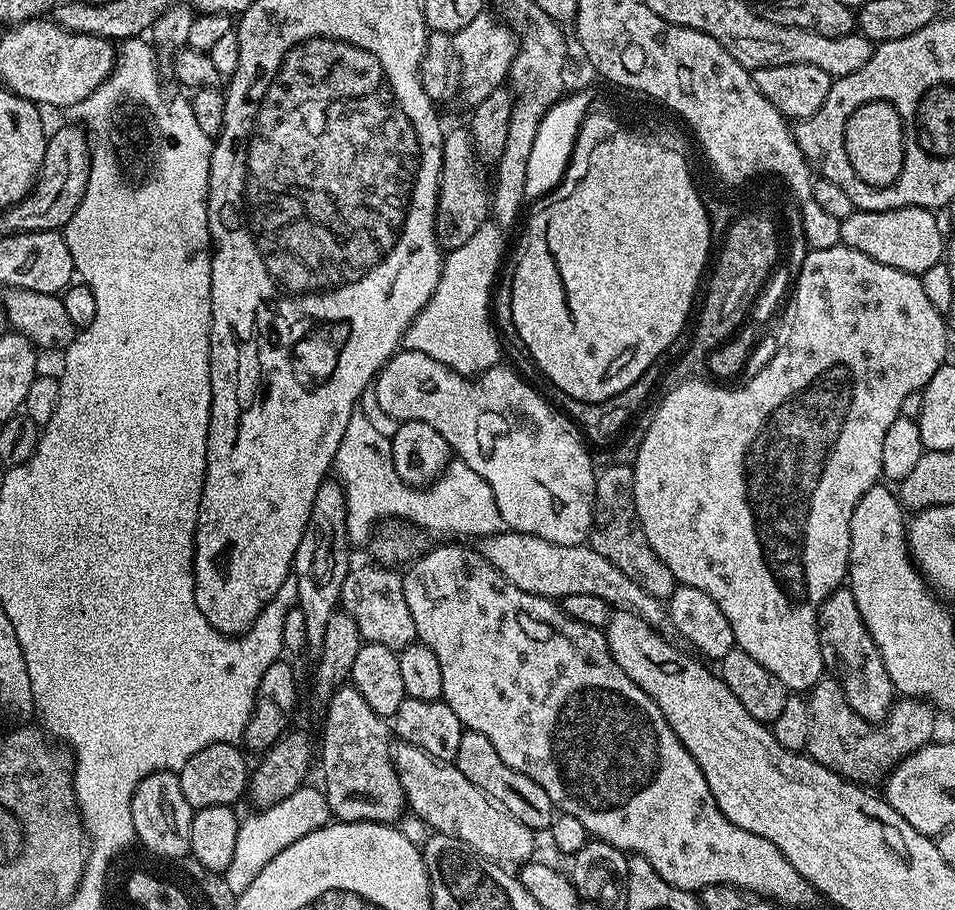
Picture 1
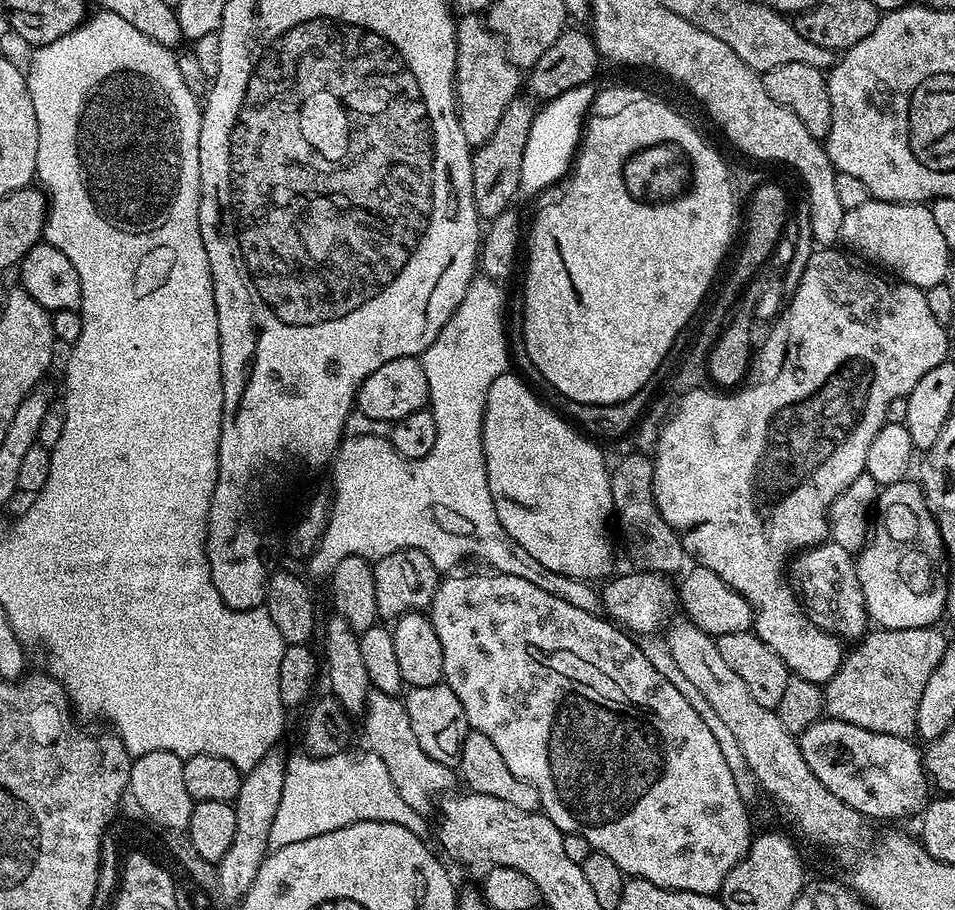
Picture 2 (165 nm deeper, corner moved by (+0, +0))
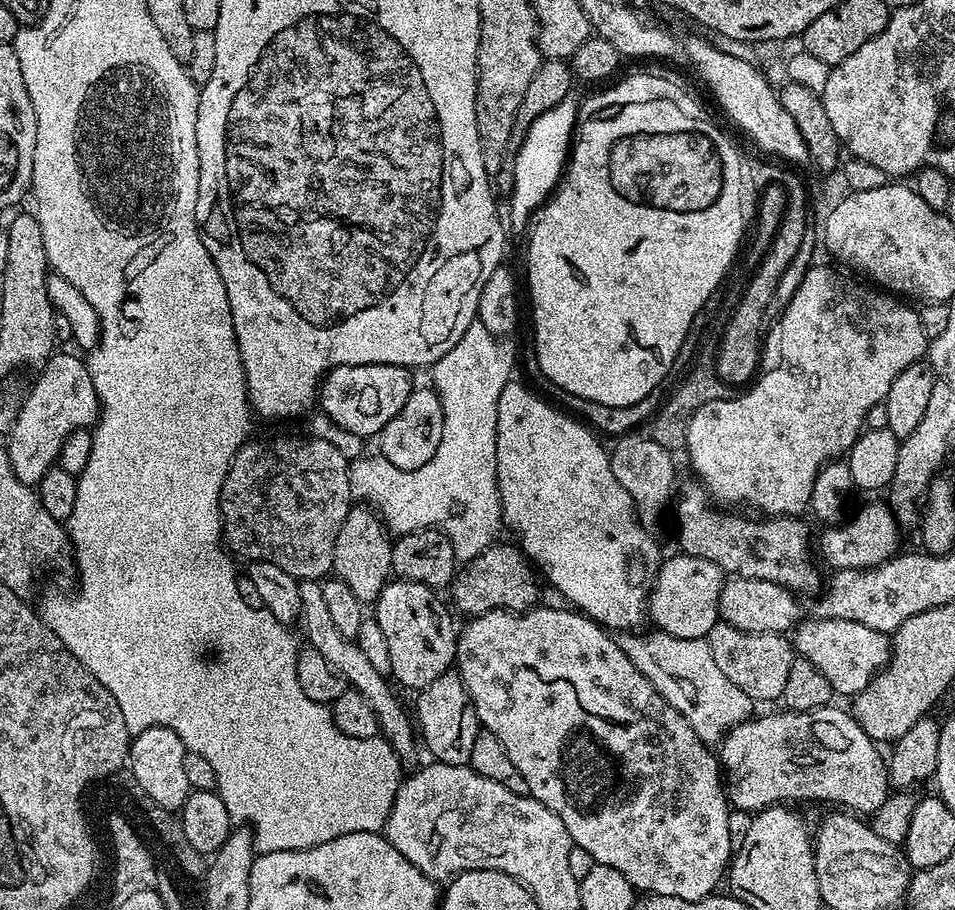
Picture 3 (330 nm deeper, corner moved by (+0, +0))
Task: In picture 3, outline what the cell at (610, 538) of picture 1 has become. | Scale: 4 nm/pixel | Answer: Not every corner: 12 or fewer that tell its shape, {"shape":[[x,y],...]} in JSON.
{"shape":[[651,435],[611,449],[618,486],[645,528],[674,500],[676,456]]}

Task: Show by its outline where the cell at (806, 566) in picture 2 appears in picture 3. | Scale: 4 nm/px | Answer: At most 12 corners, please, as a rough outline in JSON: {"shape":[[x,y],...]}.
{"shape":[[695,478],[674,500],[679,551],[729,577],[816,594],[800,516],[747,520]]}

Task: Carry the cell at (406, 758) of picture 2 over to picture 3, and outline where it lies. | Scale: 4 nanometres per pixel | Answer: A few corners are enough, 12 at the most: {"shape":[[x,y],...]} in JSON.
{"shape":[[300,581],[305,641],[380,723],[397,756],[412,752],[414,722],[389,677],[336,630],[321,581]]}

